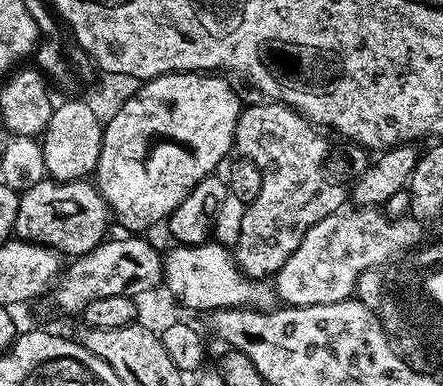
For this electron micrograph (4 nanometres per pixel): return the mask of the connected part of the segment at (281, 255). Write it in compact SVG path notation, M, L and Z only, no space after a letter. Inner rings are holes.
M276 100L262 101L262 106L249 106L246 105L242 109L241 114L237 117L237 123L235 124L235 132L233 133L233 145L236 153L242 158L246 158L252 164L258 166L262 174L262 187L259 191L259 196L253 203L246 205L245 215L243 216L242 230L239 232L238 242L235 247L235 257L237 259L237 267L245 273L248 278L259 278L262 280L269 280L276 275L279 268L283 268L283 264L287 264L287 256L291 256L291 252L295 252L295 248L299 248L299 244L303 240L303 236L307 231L315 224L319 224L319 220L323 220L329 214L336 214L342 209L341 206L347 202L347 190L342 183L334 180L327 173L327 159L331 153L331 142L324 138L326 135L322 133L320 129L314 123L310 122L305 117L304 113L299 110L292 110L289 106L283 106Z

